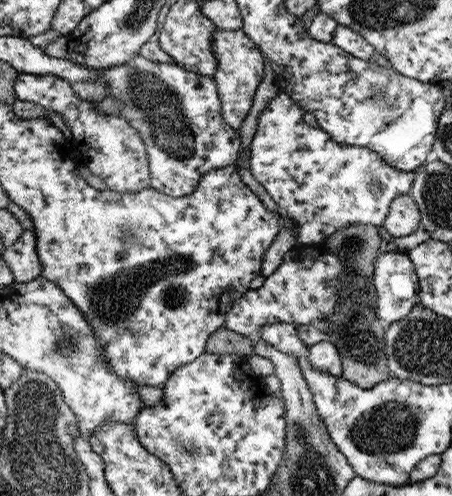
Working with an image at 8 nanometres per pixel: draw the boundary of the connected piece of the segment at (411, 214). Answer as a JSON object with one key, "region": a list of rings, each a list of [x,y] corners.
{"region":[[[410,194],[392,201],[390,211],[384,220],[384,229],[392,238],[402,238],[416,231],[420,226],[421,213]]]}

